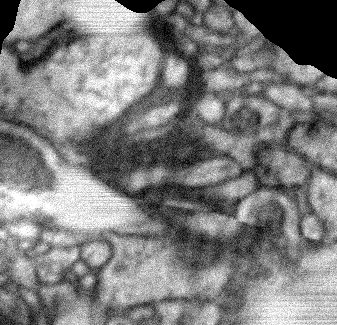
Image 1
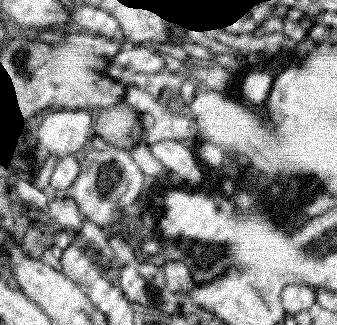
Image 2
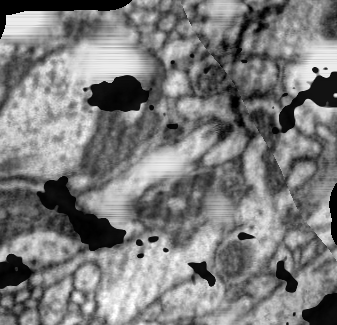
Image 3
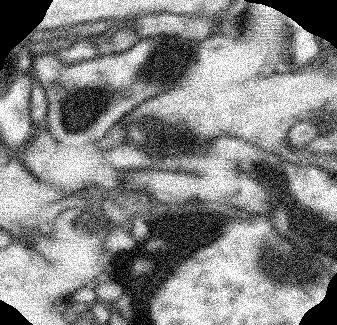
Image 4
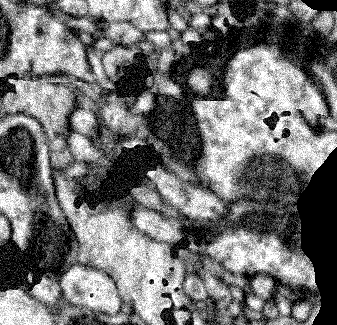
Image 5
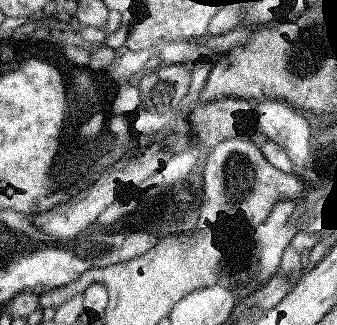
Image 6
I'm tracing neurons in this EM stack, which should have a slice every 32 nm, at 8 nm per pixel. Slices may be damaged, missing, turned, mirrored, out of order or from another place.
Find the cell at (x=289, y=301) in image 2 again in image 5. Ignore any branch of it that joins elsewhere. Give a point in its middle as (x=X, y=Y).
(x=193, y=288)

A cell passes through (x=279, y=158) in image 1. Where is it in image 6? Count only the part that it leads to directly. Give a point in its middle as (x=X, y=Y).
(x=212, y=122)

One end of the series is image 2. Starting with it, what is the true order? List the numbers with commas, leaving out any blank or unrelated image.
2, 1, 3, 6, 4, 5

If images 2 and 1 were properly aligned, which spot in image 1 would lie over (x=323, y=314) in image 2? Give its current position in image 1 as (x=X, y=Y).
(x=65, y=255)

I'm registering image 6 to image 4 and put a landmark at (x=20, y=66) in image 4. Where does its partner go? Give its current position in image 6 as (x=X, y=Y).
(x=314, y=172)

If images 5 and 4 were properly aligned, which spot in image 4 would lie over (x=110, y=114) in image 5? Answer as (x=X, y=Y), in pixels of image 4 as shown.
(x=123, y=200)

